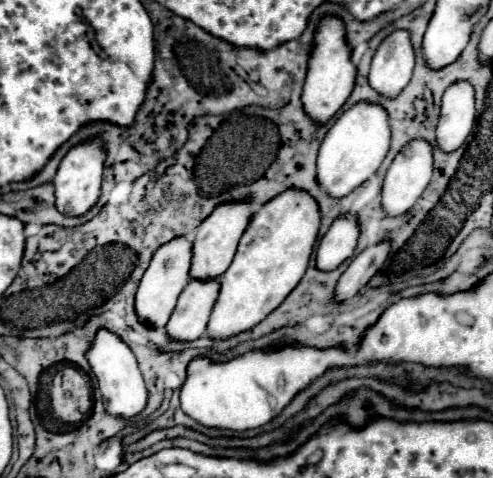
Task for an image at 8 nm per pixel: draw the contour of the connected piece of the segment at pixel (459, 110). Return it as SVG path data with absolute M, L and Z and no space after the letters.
M458 80L446 88L436 130L442 150L458 148L458 144L462 144L472 132L476 120L474 102L474 86L468 80Z

